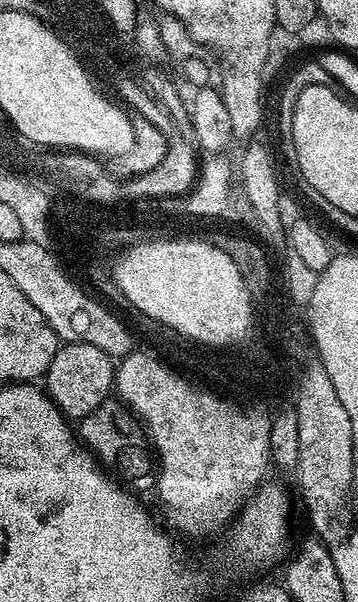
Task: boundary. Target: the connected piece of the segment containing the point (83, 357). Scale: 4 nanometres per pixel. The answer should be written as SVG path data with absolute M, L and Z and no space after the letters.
M62 343L44 376L46 394L70 421L81 421L91 415L105 399L111 398L115 387L115 360L104 349L96 349L96 345Z

